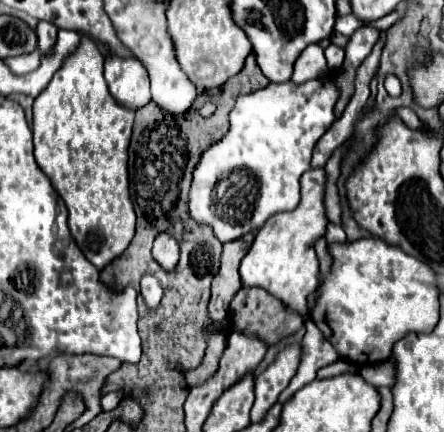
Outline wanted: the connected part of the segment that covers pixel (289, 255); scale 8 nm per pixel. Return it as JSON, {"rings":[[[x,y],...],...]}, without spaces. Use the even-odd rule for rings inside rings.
{"rings":[[[324,168],[308,170],[302,180],[302,200],[298,208],[290,212],[278,212],[266,220],[266,224],[258,230],[250,252],[244,256],[240,264],[242,286],[260,286],[270,294],[280,298],[288,308],[296,310],[306,318],[306,298],[318,288],[318,258],[314,252],[314,244],[318,238],[326,234],[328,218],[324,208],[324,192],[326,192],[326,172]]]}

